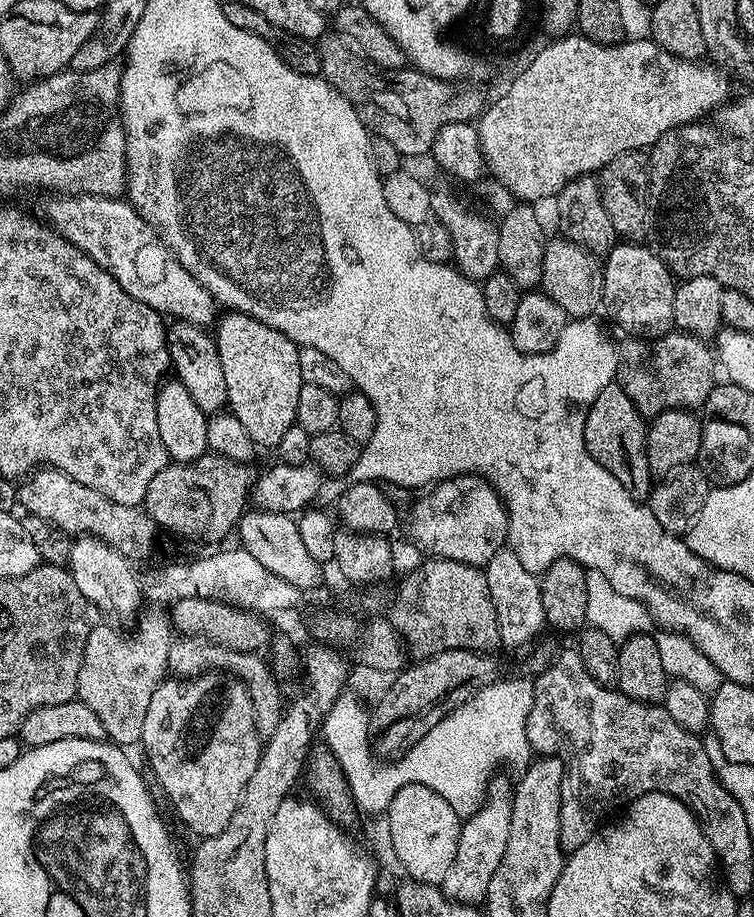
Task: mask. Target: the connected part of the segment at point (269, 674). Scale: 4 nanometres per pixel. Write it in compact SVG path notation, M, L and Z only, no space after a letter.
M177 635L170 646L168 671L176 678L191 678L201 676L204 672L231 672L246 686L250 698L254 702L254 718L256 728L261 737L267 738L274 734L274 726L284 716L286 700L280 697L280 684L277 673L272 671L272 665L263 655L255 652L239 652L230 650L226 646L218 646L204 636Z

